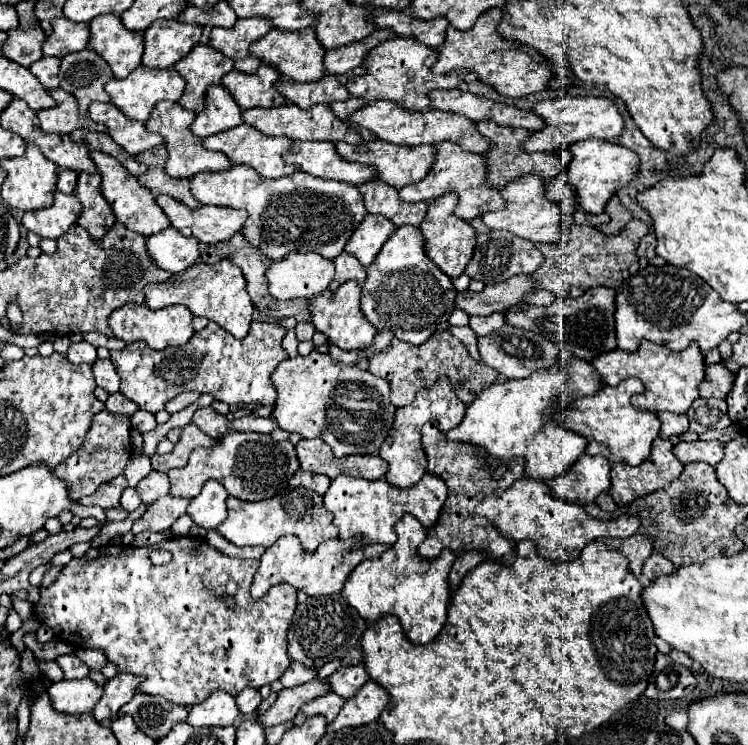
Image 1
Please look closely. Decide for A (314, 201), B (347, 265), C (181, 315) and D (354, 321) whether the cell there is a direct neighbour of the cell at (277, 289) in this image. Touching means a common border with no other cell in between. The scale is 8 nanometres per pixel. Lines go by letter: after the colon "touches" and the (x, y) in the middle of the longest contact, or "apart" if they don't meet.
A: touches (304, 252)
B: touches (334, 273)
C: apart
D: touches (318, 295)

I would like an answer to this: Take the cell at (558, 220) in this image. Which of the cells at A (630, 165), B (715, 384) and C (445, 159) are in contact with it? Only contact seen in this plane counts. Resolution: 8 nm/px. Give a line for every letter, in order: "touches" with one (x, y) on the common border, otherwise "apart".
A: touches (547, 195)
B: apart
C: touches (497, 209)

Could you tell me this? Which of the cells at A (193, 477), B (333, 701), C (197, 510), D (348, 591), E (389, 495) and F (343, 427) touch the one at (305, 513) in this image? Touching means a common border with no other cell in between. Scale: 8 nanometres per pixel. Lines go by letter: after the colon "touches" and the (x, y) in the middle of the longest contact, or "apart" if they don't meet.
A: touches (259, 499)
B: apart
C: touches (227, 512)
D: apart
E: touches (331, 516)
F: apart

